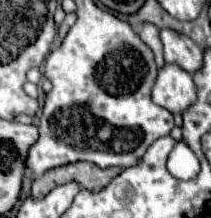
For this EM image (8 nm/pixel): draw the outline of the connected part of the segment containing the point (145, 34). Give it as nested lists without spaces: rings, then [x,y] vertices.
[[[144,22],[144,26],[140,26],[140,38],[152,48],[154,56],[156,56],[156,64],[164,66],[164,56],[162,56],[162,42],[158,38],[158,28],[152,26],[150,22]]]

